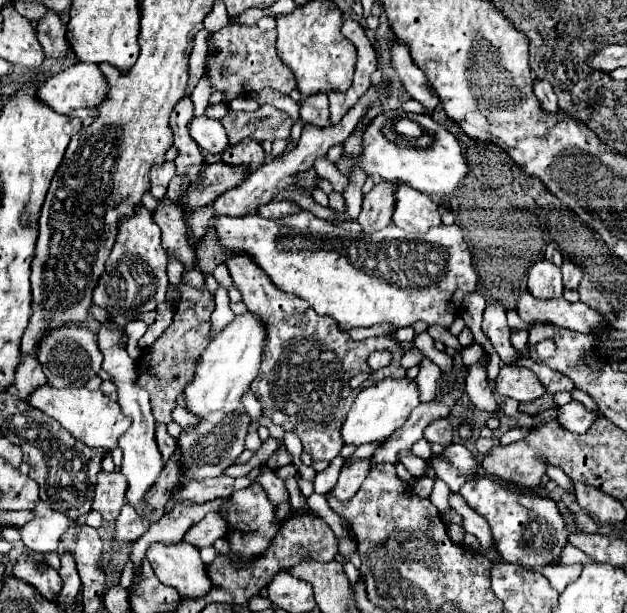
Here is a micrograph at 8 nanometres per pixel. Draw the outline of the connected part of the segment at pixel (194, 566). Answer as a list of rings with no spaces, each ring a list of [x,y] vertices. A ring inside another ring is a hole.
[[[151,544],[149,552],[147,552],[147,560],[155,572],[155,576],[169,586],[175,586],[179,590],[181,596],[205,596],[211,590],[211,580],[205,572],[205,564],[199,558],[199,550],[193,548],[191,544]]]

